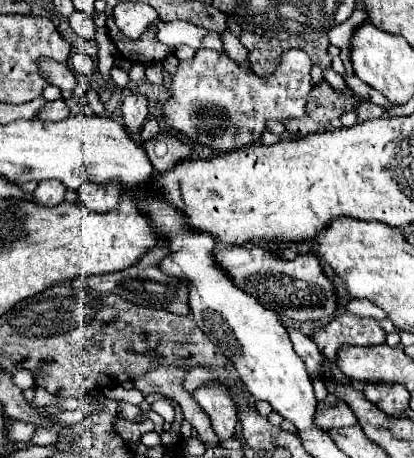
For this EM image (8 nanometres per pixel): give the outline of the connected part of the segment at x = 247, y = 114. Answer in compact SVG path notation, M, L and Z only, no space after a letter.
M197 50L191 60L179 62L177 72L171 78L171 98L163 104L163 118L167 128L181 132L183 136L191 138L199 146L211 148L215 154L231 152L243 146L249 146L259 140L259 136L267 130L267 120L291 120L301 118L305 114L305 104L309 92L313 90L311 82L311 58L303 50L287 50L279 60L279 68L267 76L259 78L253 70L239 66L233 62L225 52L215 50Z

